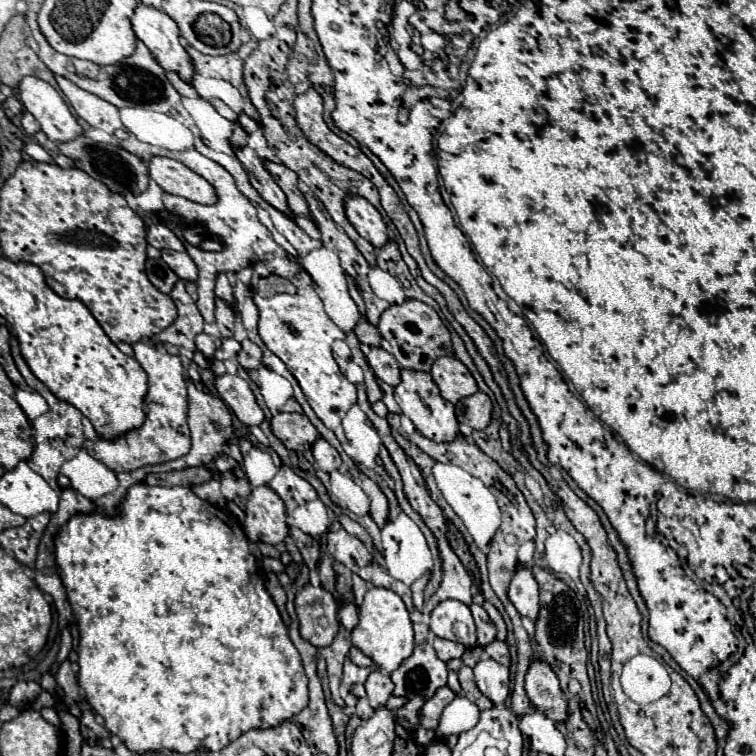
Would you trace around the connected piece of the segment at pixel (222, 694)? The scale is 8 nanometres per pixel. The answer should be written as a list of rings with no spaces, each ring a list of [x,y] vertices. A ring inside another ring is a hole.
[[[136,484],[128,490],[124,502],[120,504],[120,514],[108,518],[100,512],[90,516],[74,516],[56,536],[56,562],[60,568],[60,578],[68,592],[68,602],[78,618],[80,644],[78,644],[78,684],[84,690],[84,696],[92,710],[104,718],[104,726],[122,738],[128,750],[136,754],[174,750],[180,754],[190,754],[198,750],[222,750],[232,740],[242,736],[248,730],[264,730],[280,726],[282,722],[294,718],[308,704],[308,678],[304,674],[300,654],[288,638],[288,630],[278,614],[276,604],[266,592],[264,580],[256,566],[256,554],[250,546],[250,540],[238,526],[228,526],[220,518],[216,506],[206,500],[200,500],[192,488],[184,486],[148,486]]]

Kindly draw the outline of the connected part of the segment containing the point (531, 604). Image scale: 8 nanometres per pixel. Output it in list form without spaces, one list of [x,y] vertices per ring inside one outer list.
[[[518,566],[514,570],[508,596],[522,616],[536,620],[536,616],[538,616],[538,582],[534,578],[532,568]]]

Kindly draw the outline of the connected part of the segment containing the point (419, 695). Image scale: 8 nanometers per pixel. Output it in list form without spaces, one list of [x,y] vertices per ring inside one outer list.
[[[424,642],[424,644],[420,644],[420,646],[414,648],[414,654],[412,654],[410,658],[406,658],[406,660],[402,662],[402,666],[390,674],[390,678],[392,678],[392,682],[394,682],[394,696],[400,696],[400,698],[406,700],[406,702],[396,710],[396,722],[398,722],[400,726],[404,726],[406,730],[412,730],[412,732],[414,732],[414,730],[420,728],[420,716],[418,716],[418,714],[420,714],[424,702],[426,702],[428,698],[432,698],[438,688],[446,686],[446,680],[448,680],[446,662],[442,662],[442,660],[436,656],[434,648],[432,648],[428,642]]]

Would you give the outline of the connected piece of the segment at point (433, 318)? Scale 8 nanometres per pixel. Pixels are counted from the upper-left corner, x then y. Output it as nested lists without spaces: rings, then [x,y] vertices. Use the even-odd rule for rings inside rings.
[[[406,300],[402,304],[392,304],[388,310],[382,312],[378,330],[382,338],[388,342],[388,352],[400,362],[402,368],[428,372],[438,358],[454,354],[448,328],[436,314],[436,310],[420,300]]]

